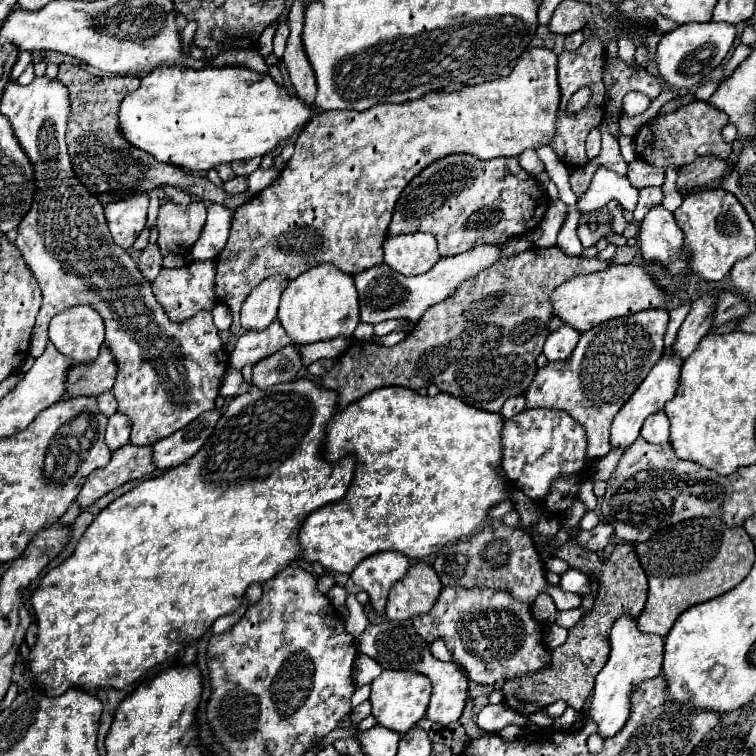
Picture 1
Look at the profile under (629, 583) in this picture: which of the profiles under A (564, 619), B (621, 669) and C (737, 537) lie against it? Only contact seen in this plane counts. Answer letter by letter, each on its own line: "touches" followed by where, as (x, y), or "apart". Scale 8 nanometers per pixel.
A: touches (576, 622)
B: touches (609, 651)
C: touches (646, 579)

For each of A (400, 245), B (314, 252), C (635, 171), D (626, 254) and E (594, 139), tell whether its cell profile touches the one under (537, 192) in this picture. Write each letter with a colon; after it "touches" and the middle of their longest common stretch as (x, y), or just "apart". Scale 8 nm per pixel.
A: touches (421, 231)
B: touches (434, 162)
C: apart
D: apart
E: apart

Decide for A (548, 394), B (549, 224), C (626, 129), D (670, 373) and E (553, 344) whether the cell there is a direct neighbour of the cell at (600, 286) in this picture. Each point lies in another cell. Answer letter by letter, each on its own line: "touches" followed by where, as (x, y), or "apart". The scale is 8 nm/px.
A: touches (620, 316)
B: apart
C: apart
D: apart
E: touches (572, 327)

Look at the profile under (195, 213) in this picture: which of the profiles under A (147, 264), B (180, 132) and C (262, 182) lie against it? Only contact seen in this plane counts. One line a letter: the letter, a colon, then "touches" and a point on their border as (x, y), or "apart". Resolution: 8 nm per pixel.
A: touches (159, 249)
B: apart
C: apart

